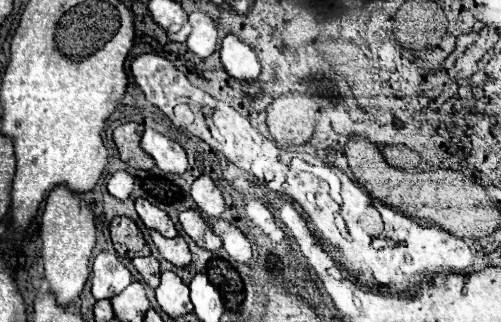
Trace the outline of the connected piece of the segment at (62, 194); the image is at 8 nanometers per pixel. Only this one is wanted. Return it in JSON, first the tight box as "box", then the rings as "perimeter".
{"box":[40,186,96,304],"perimeter":[[[56,186],[46,198],[40,230],[42,230],[42,260],[46,280],[52,292],[58,296],[58,302],[70,304],[82,294],[82,288],[90,274],[90,256],[96,246],[94,212],[86,202],[78,198],[78,194],[74,194],[64,186]]]}

